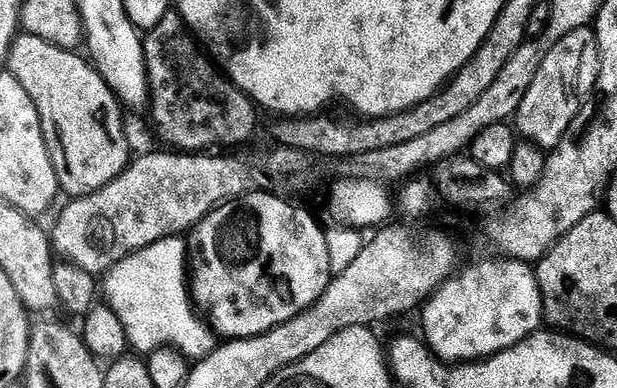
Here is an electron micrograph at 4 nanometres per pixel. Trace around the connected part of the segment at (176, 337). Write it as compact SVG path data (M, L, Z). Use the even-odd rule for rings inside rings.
M181 238L161 239L121 259L105 276L105 302L120 317L120 325L124 325L127 333L142 331L135 343L133 340L135 352L149 353L167 346L183 352L187 360L199 361L216 348L215 332L200 314L190 293L187 255L187 244Z

